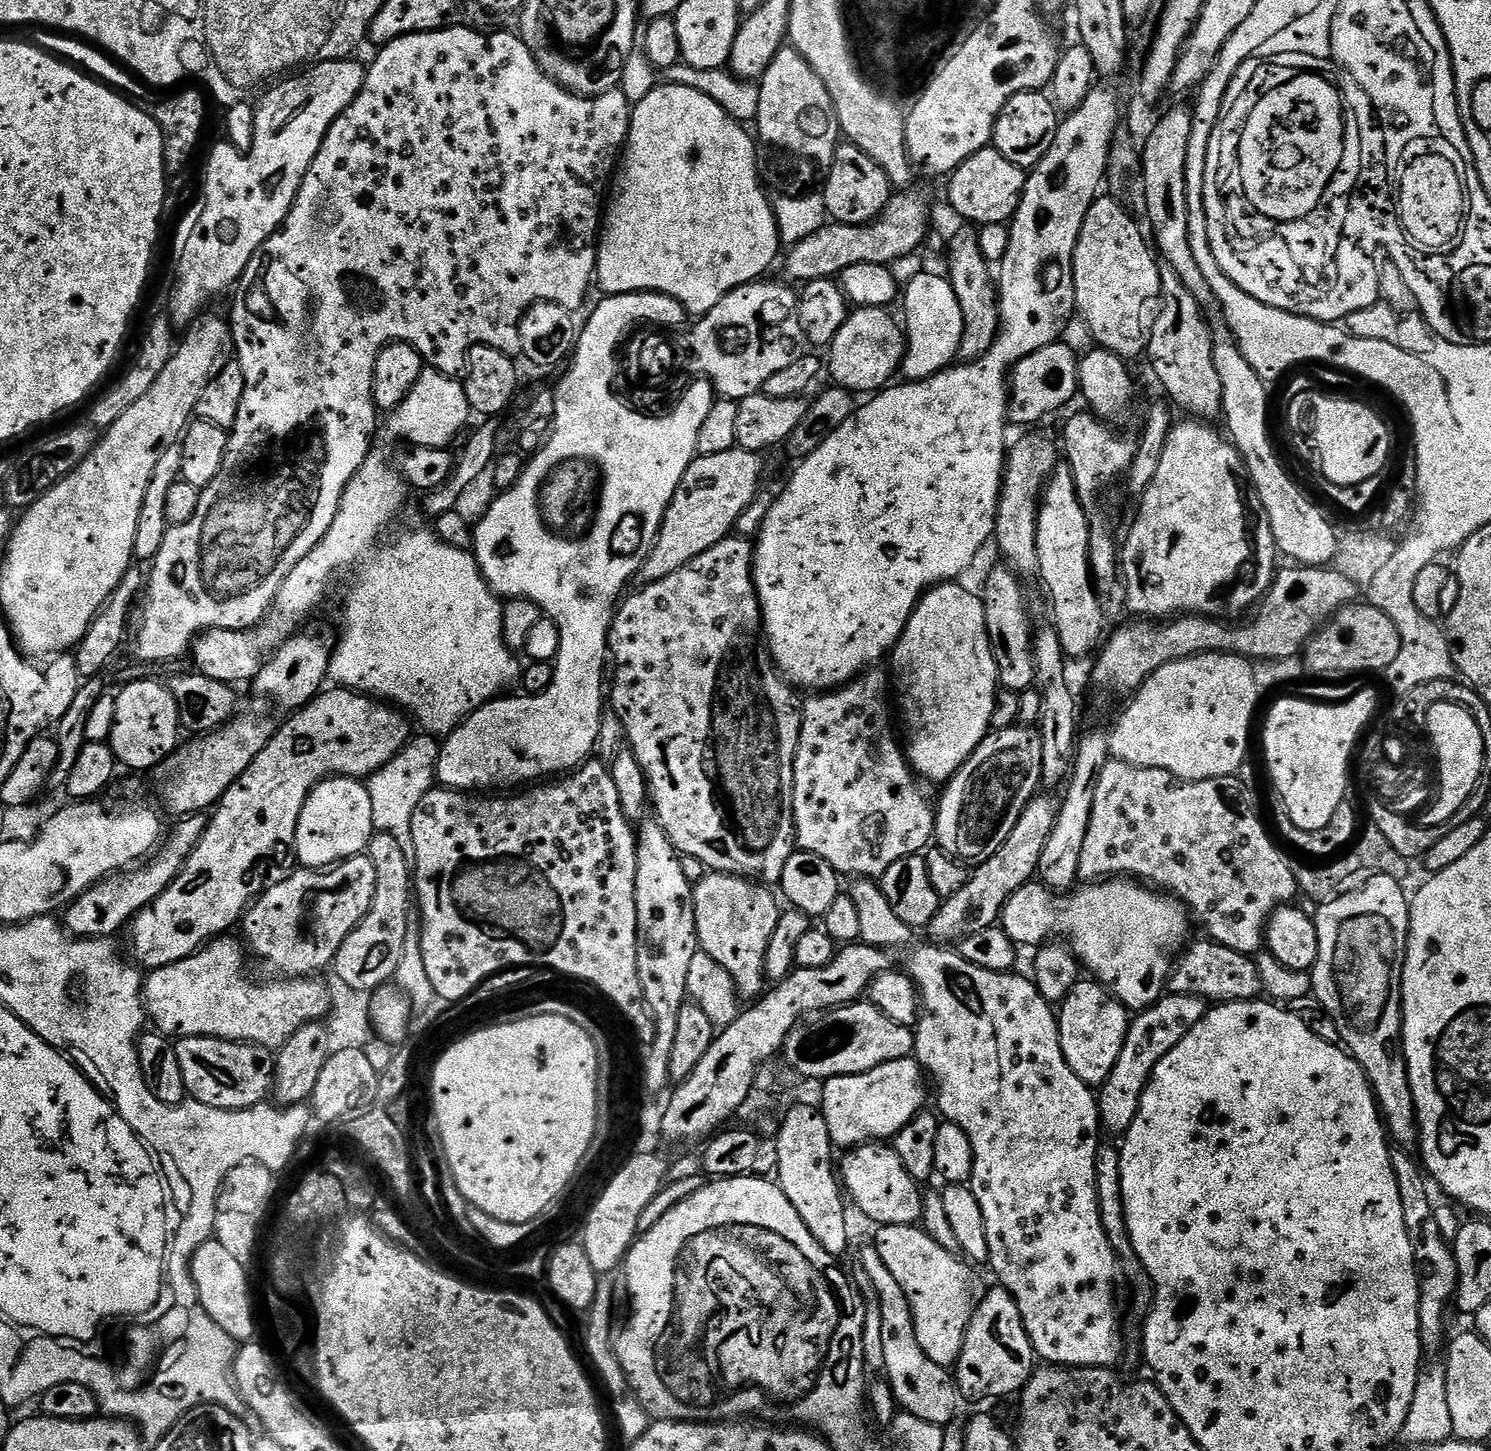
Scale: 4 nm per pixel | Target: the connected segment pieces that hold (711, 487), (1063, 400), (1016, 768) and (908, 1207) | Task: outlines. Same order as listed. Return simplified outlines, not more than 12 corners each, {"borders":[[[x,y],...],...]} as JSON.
{"borders":[[[761,453],[697,455],[638,573],[674,574],[733,535]],[[1057,342],[1010,373],[1008,418],[1036,424],[1077,399],[1077,353]],[[992,730],[945,783],[937,845],[996,854],[1037,795],[1042,738]],[[892,1146],[843,1153],[842,1188],[873,1225],[920,1224],[921,1185]]]}

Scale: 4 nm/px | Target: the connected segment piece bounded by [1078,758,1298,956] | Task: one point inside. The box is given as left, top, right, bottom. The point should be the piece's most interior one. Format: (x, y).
(1202, 841)

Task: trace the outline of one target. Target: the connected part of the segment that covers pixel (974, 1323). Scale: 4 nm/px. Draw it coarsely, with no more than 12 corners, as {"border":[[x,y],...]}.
{"border":[[1016,1299],[973,1307],[954,1365],[963,1399],[1015,1397],[1038,1364]]}

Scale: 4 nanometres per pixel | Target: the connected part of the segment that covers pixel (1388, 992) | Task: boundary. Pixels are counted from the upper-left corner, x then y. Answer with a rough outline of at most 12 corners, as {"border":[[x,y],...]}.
{"border":[[1375,876],[1314,912],[1314,1000],[1418,1140],[1400,987],[1409,897]]}

